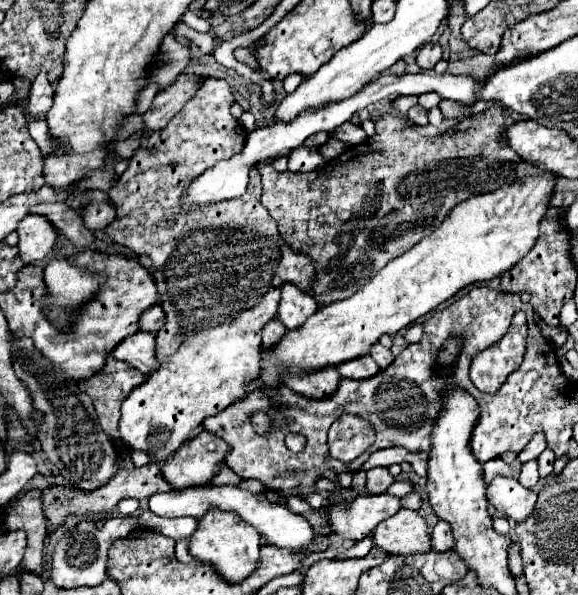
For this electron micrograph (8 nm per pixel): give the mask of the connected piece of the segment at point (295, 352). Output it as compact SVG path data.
M544 172L488 194L476 194L472 200L452 208L430 236L422 238L404 256L388 262L370 284L346 300L322 306L302 328L286 332L272 350L264 350L262 372L256 384L262 384L264 392L270 394L280 390L278 374L282 368L318 370L364 356L382 334L396 334L464 286L490 282L512 270L536 244L540 220L544 220L544 212L550 208L556 180L558 174Z

